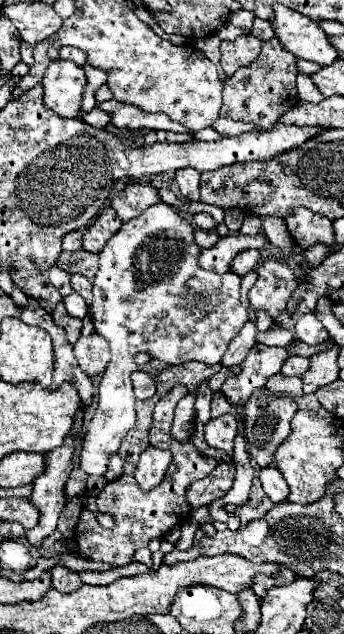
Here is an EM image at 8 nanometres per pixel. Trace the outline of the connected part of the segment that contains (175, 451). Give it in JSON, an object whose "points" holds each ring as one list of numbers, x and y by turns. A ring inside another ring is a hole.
{"points":[[174,386,154,408,154,416,152,416,152,426,148,432,148,440,151,446,170,450,172,452,172,462,168,466,168,472,162,480,162,484,150,492,144,492,138,488,134,476,122,474,118,480,112,480,104,486,104,490,96,496,98,502,98,510,104,514,110,514,114,518,114,528,102,528,96,522,96,516,90,510,82,510,80,516,80,524,76,528,76,546,78,546,78,554,88,558,88,560,100,560,100,562,108,562,114,566,124,566,132,562,132,556,136,552,136,548,148,546,148,542,152,538,160,536,160,530,170,530,174,524,184,522,190,514,190,504,186,500,186,490,190,488,192,482,206,478,214,468,216,468,216,460,214,458,206,458,202,454,198,454,198,450,194,448,194,444,188,442,176,442,170,436,170,424,172,424,172,416,174,416,174,408,178,404,180,398,186,396,186,388,182,386]]}

